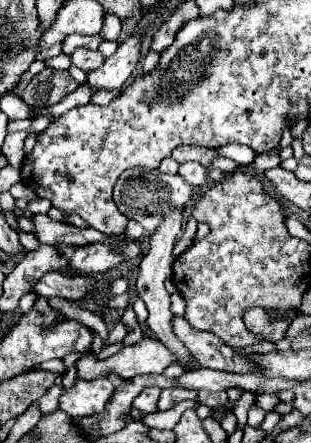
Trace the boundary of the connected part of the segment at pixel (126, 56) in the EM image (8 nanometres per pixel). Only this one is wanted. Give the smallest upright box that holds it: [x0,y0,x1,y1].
[87,16,149,90]

